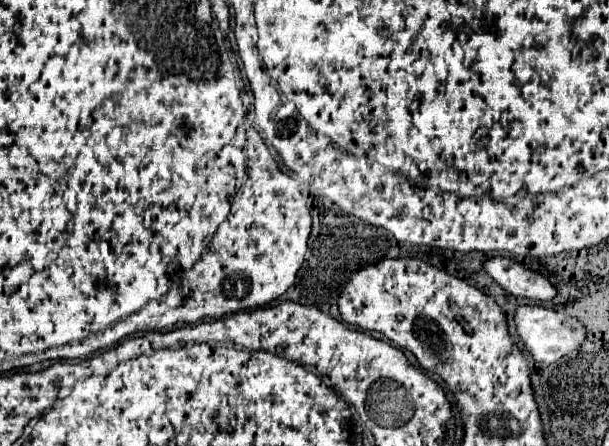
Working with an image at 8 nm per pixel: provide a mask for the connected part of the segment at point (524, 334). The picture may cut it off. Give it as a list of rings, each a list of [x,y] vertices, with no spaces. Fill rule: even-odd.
[[[519,306],[515,312],[515,324],[517,324],[519,338],[525,342],[535,362],[543,362],[543,364],[557,362],[559,358],[577,350],[585,340],[585,326],[581,324],[581,320],[541,306]]]

